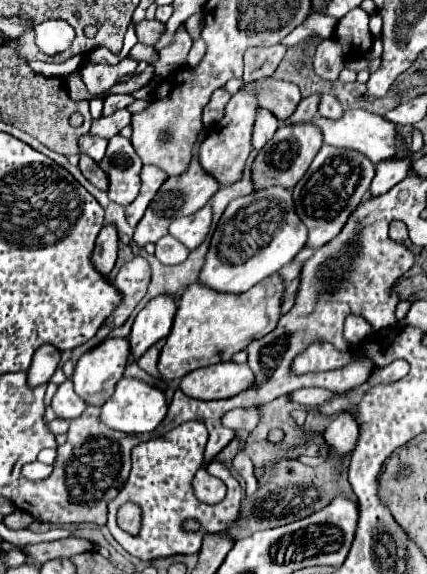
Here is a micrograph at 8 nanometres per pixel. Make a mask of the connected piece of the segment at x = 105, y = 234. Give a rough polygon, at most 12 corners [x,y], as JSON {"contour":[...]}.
{"contour":[[104,226],[96,238],[91,261],[108,276],[116,262],[118,236]]}

